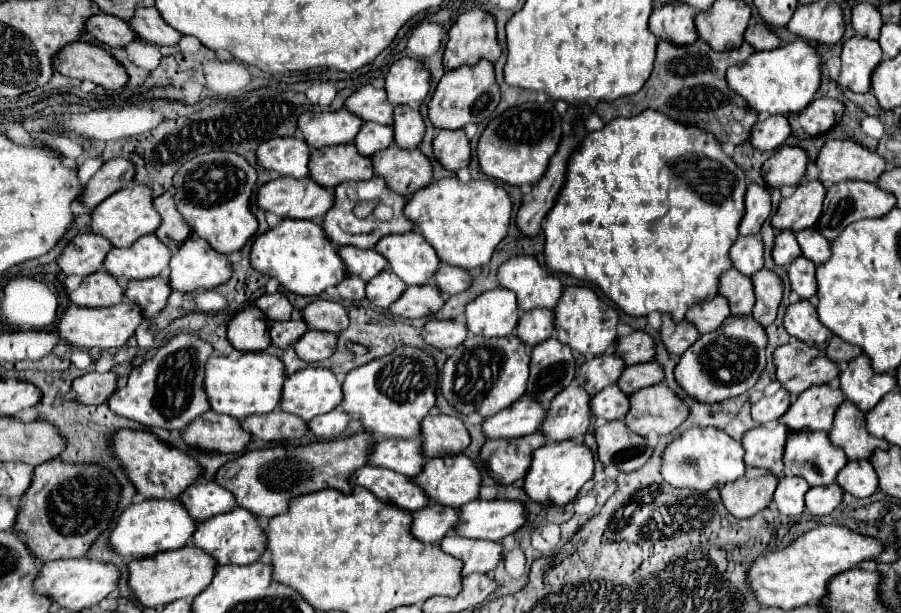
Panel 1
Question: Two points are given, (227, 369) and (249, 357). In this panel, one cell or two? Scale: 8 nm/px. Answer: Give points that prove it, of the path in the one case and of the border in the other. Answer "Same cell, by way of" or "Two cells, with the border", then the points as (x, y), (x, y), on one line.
Same cell, by way of (232, 367)

